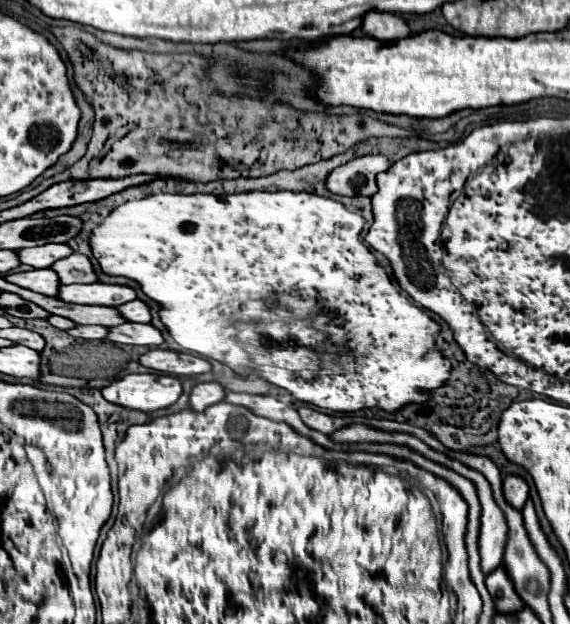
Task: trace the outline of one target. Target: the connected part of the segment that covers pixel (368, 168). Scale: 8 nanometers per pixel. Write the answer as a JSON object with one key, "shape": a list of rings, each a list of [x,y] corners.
{"shape":[[[360,156],[336,168],[326,184],[340,196],[372,196],[378,192],[376,176],[388,168],[390,162],[386,156]]]}

